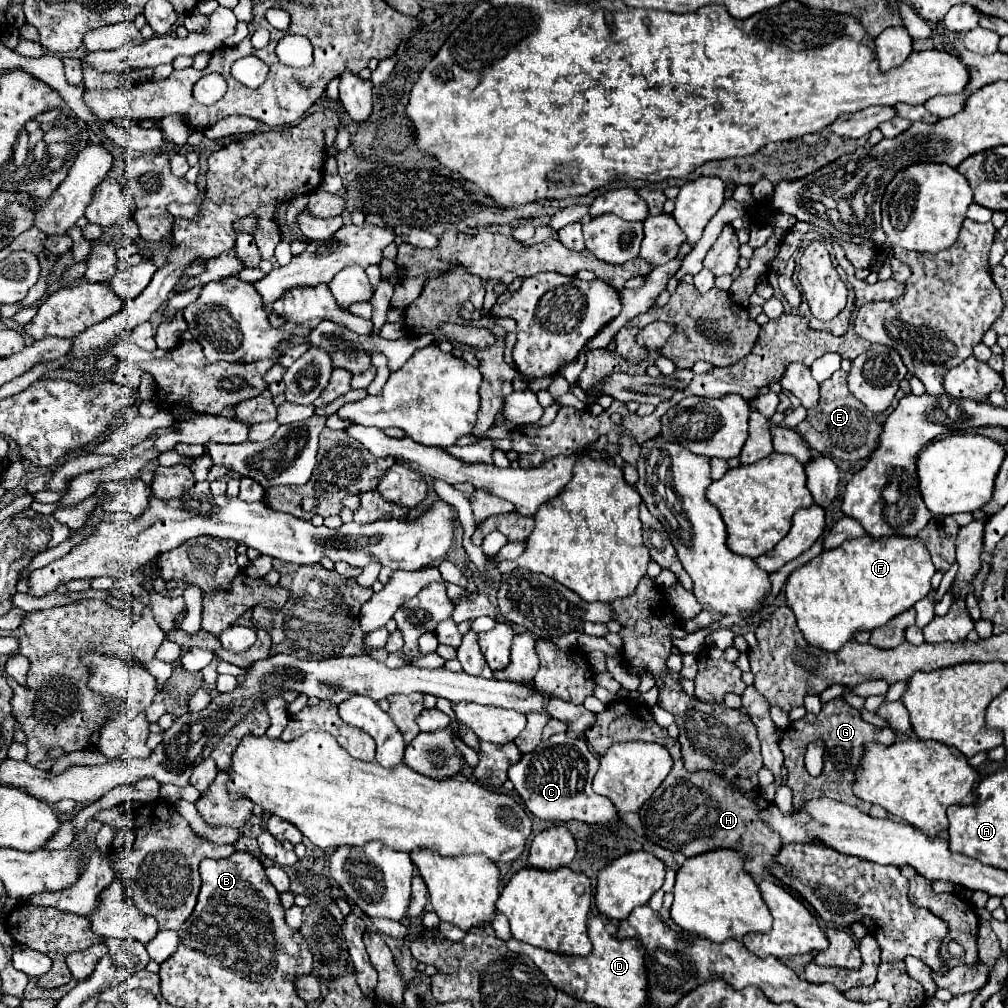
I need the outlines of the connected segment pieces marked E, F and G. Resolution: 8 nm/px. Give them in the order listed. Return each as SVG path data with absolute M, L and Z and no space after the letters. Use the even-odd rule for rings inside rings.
M837 370L829 380L825 380L821 384L821 400L819 400L819 404L807 410L807 418L797 426L797 432L805 438L805 442L809 444L811 450L815 450L819 454L831 454L829 458L867 460L871 456L871 452L877 448L883 422L893 412L893 408L895 406L891 406L883 414L869 412L847 390L847 372Z
M861 536L843 542L835 550L823 550L821 556L797 568L787 578L785 598L805 640L835 652L857 632L885 626L897 614L913 608L929 594L933 574L931 556L915 538L873 540Z
M835 698L823 704L819 714L811 714L807 712L801 720L791 722L789 728L783 732L779 746L781 752L785 756L785 768L787 768L787 786L793 790L793 806L801 806L803 802L811 800L811 798L833 798L837 802L845 802L849 806L859 808L861 812L869 812L871 804L861 802L855 794L853 794L853 772L857 768L859 758L863 756L863 746L867 742L879 742L881 744L893 744L897 740L895 732L891 728L883 728L883 730L875 730L875 726L871 726L869 722L865 722L859 714L859 710L851 708L843 698ZM813 740L825 740L827 750L825 750L825 768L817 778L811 778L805 770L803 764L803 756L805 756L805 748L809 742Z

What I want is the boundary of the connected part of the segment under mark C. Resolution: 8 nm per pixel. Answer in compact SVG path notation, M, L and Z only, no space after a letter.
M555 734L541 740L539 746L523 754L521 762L509 768L509 780L521 796L527 810L547 822L571 822L579 820L585 824L617 824L619 814L615 806L593 792L591 782L597 772L599 758L589 750L583 738L569 738L567 734Z

